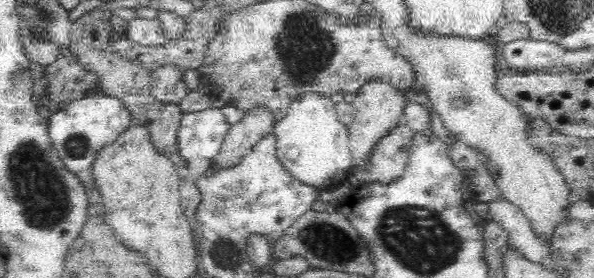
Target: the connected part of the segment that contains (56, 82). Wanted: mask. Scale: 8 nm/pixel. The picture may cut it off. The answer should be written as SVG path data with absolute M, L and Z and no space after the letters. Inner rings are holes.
M70 49L60 52L53 64L43 66L43 79L47 83L46 98L55 104L93 94L100 86L98 72L86 70L80 56Z

